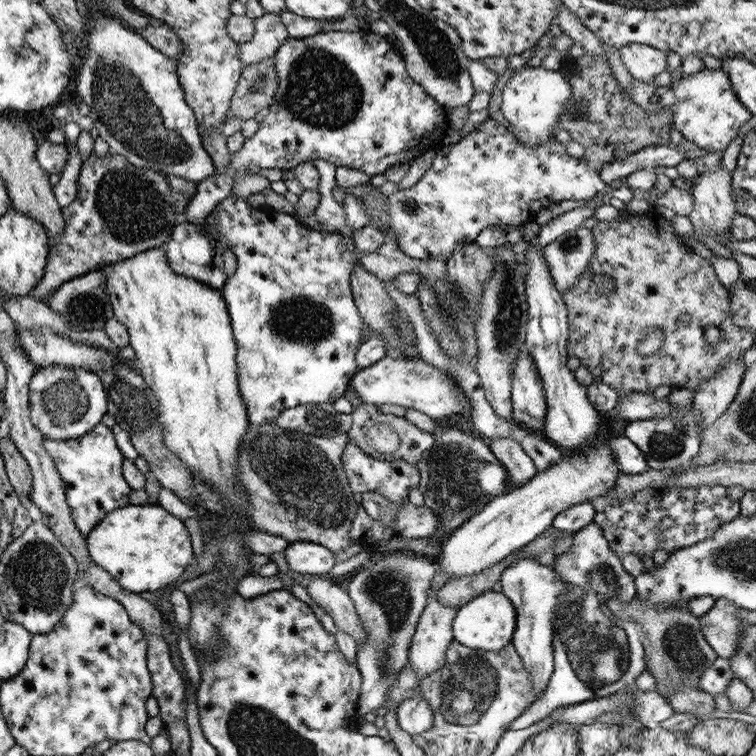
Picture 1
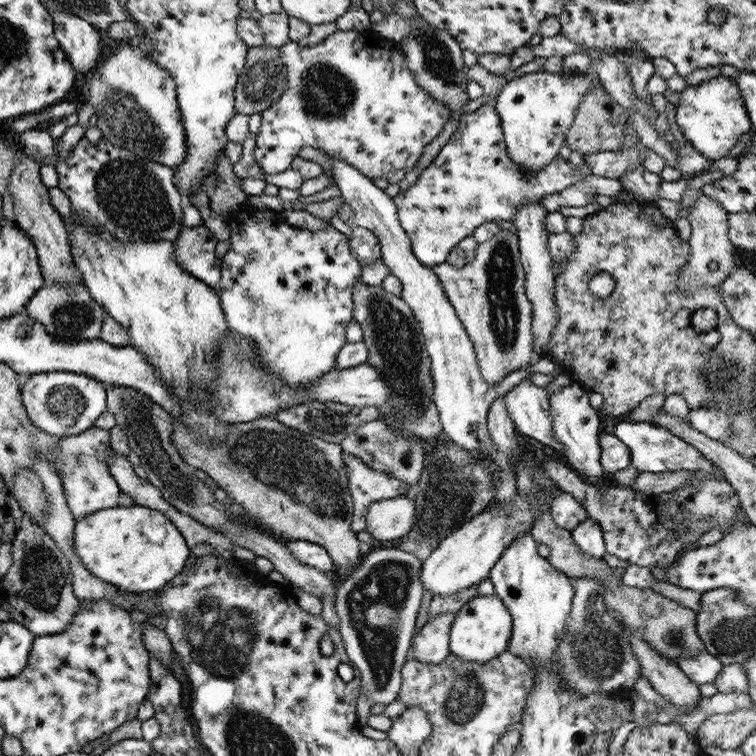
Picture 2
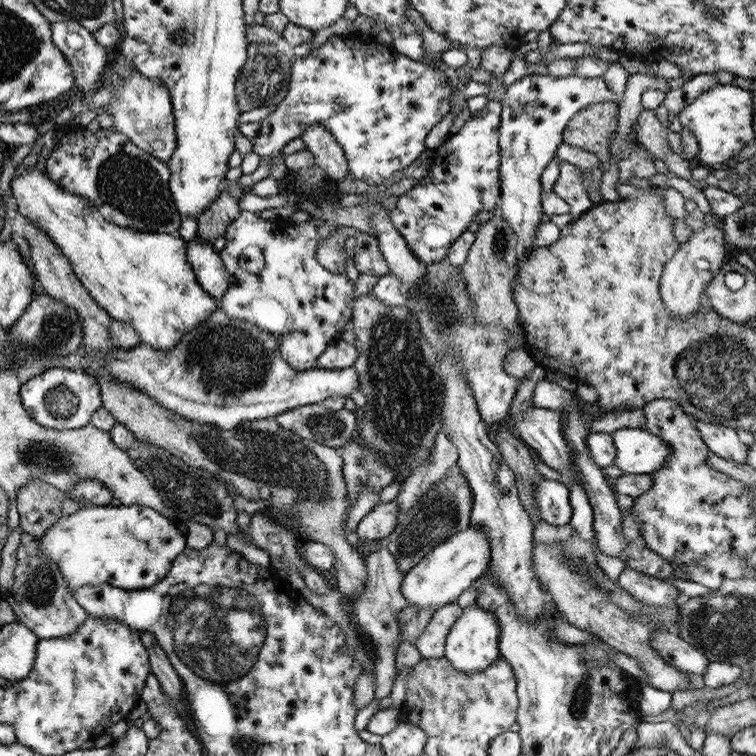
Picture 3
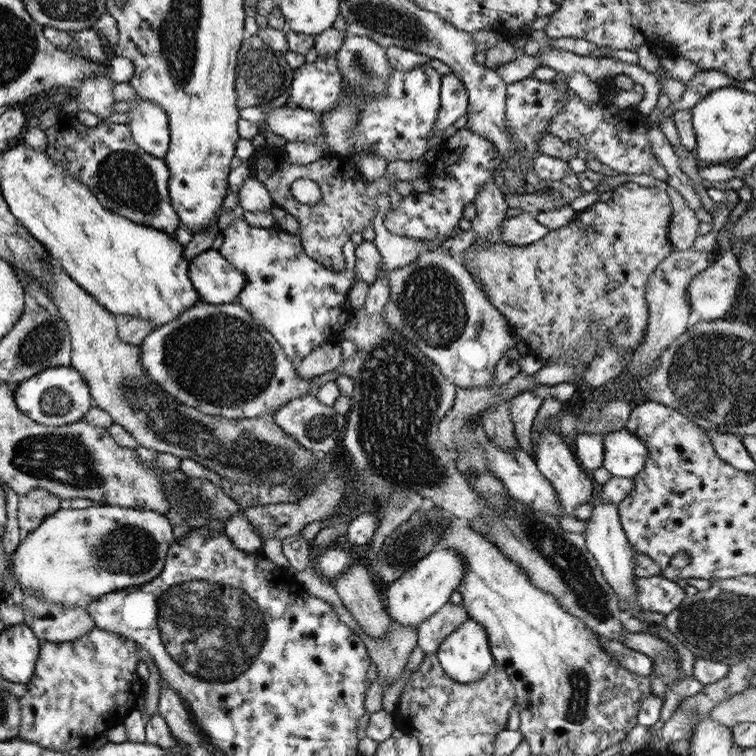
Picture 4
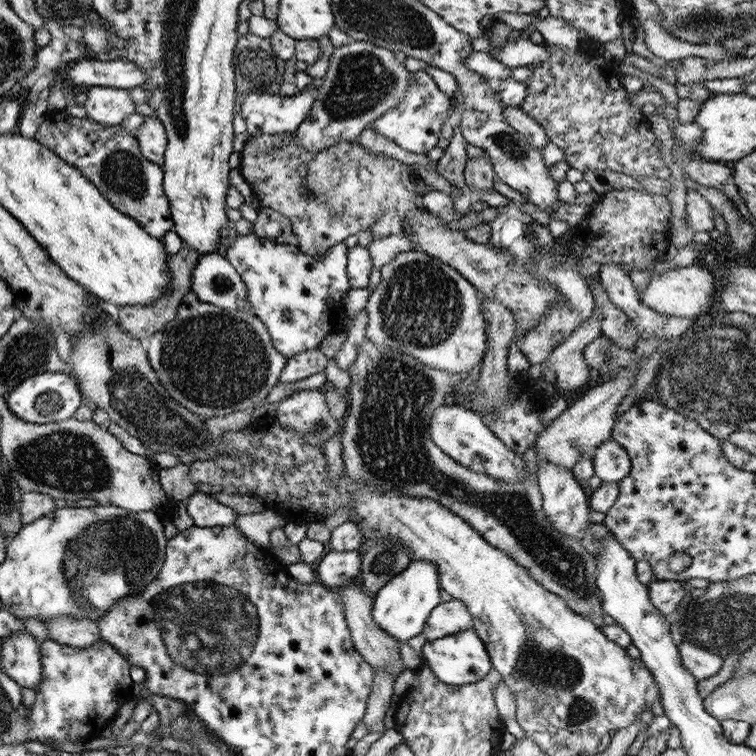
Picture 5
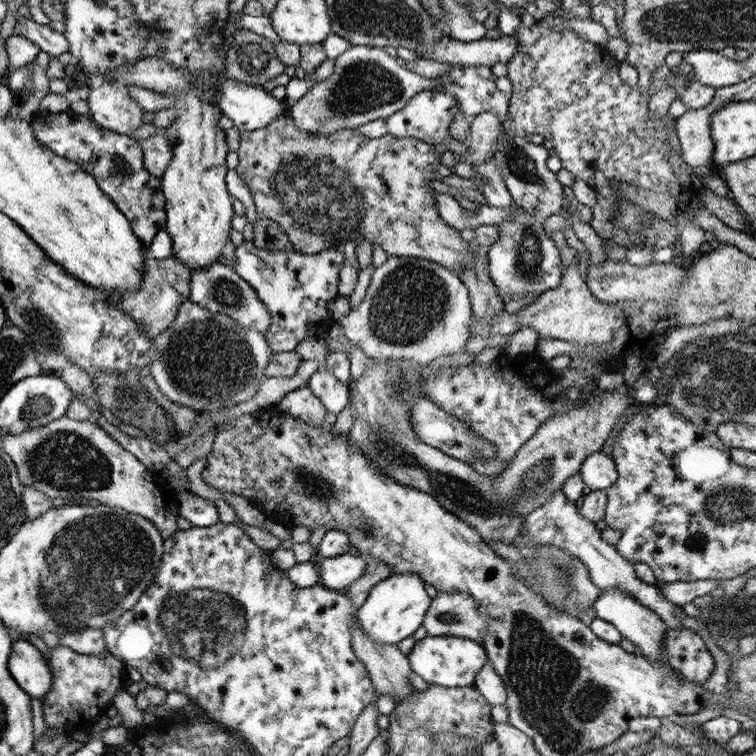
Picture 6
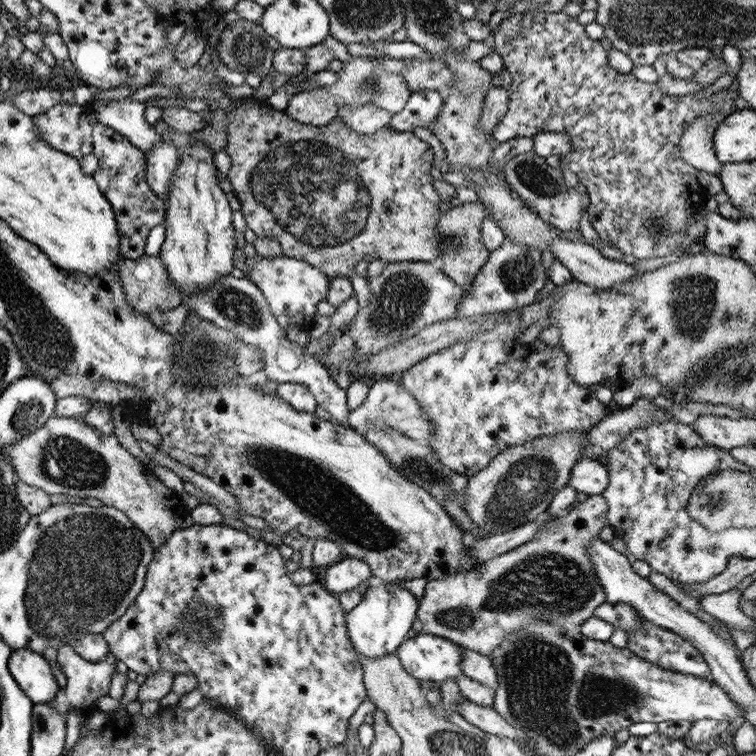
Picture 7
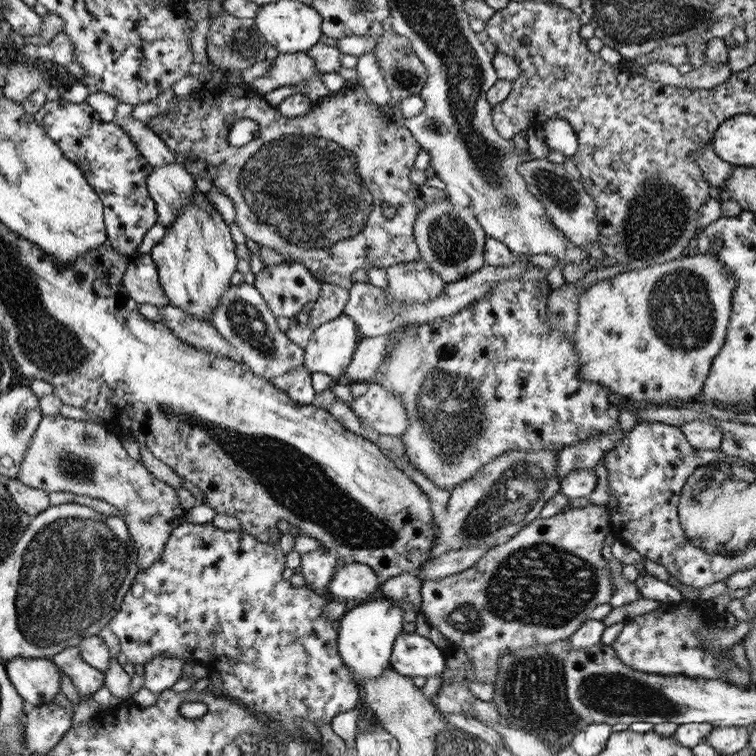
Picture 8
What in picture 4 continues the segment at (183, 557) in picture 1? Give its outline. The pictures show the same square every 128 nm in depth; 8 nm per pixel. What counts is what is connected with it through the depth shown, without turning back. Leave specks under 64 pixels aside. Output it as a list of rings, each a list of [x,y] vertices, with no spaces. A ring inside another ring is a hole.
[[[92,504],[90,507],[79,509],[59,509],[43,518],[41,524],[32,532],[23,535],[23,540],[19,543],[13,557],[9,558],[9,565],[11,565],[9,566],[9,575],[11,575],[12,582],[15,583],[15,587],[21,592],[38,592],[34,596],[40,596],[40,600],[47,600],[64,608],[79,607],[84,609],[91,600],[96,600],[99,596],[123,589],[140,588],[146,582],[156,578],[163,569],[167,550],[175,540],[172,525],[169,523],[168,518],[164,514],[162,515],[149,509],[123,508],[117,505],[103,504]]]

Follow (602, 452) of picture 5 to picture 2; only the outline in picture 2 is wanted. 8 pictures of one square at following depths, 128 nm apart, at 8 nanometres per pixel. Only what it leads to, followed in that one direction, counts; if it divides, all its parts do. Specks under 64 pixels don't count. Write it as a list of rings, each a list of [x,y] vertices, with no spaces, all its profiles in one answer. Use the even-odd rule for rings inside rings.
[[[622,419],[613,428],[613,435],[625,443],[629,450],[629,464],[641,473],[690,470],[719,471],[715,464],[702,458],[692,444],[687,444],[668,430],[655,425],[653,422],[630,422]]]

